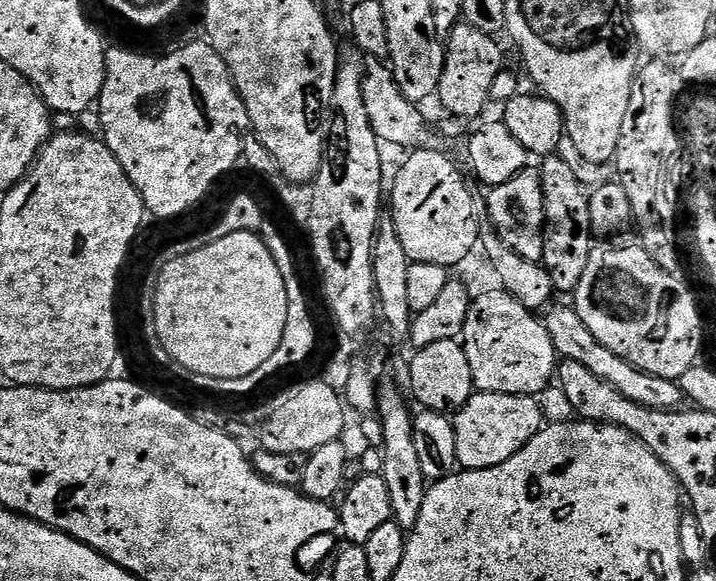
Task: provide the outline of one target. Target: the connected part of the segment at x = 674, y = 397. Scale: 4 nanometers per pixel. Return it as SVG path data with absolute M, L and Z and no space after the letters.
M571 303L558 304L549 307L546 312L548 317L543 317L542 320L544 327L548 329L552 343L556 345L557 357L573 360L586 366L586 370L590 370L590 374L598 374L598 378L602 378L602 382L610 382L610 386L614 386L632 402L650 406L654 410L676 410L685 403L685 394L677 381L658 378L654 374L646 374L642 370L630 366L630 362L626 362L626 358L618 358L618 354L614 354L614 350L606 350L606 346L602 346L602 342L598 342L598 338L594 338L594 334L590 334L590 330L586 330L586 322L582 322L582 318Z

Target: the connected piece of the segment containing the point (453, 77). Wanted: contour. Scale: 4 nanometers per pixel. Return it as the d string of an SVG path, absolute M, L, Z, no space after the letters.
M467 22L457 23L446 40L444 73L440 83L438 100L444 103L443 111L449 116L475 121L492 100L494 78L505 71L504 52L495 35L478 30Z

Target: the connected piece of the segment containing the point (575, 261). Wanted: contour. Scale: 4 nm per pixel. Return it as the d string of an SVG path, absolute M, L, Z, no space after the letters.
M561 156L547 157L539 165L542 194L544 195L544 269L550 274L556 292L575 293L582 282L582 273L586 270L586 262L590 262L590 254L594 247L594 237L590 226L589 193L584 192L584 184L580 176L571 167L569 161Z

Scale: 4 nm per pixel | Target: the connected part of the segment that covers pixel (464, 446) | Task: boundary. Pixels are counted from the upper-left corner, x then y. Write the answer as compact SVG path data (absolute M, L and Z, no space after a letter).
M473 391L452 420L454 442L458 442L458 465L464 470L498 466L514 458L545 424L539 399L535 396Z

